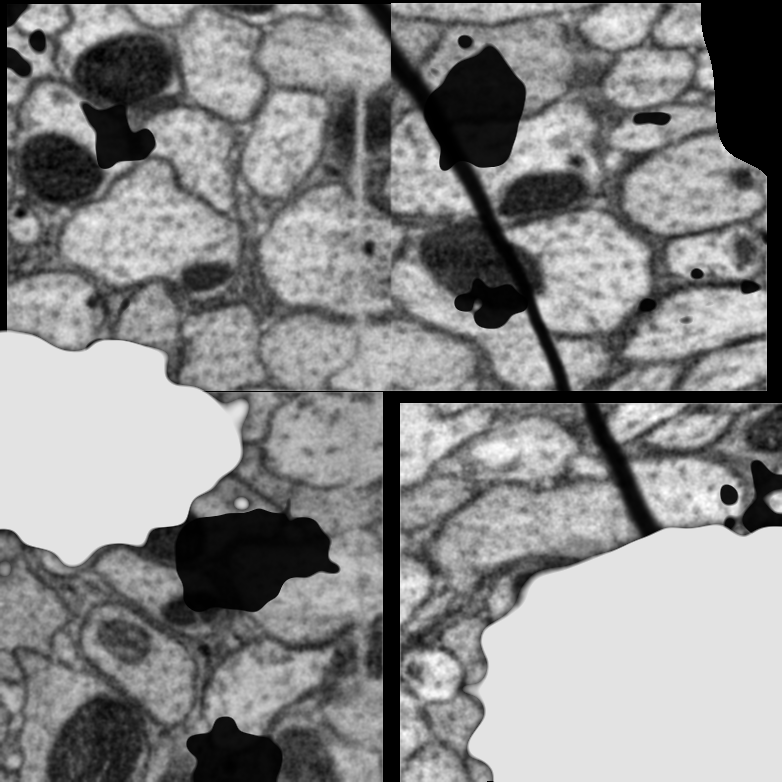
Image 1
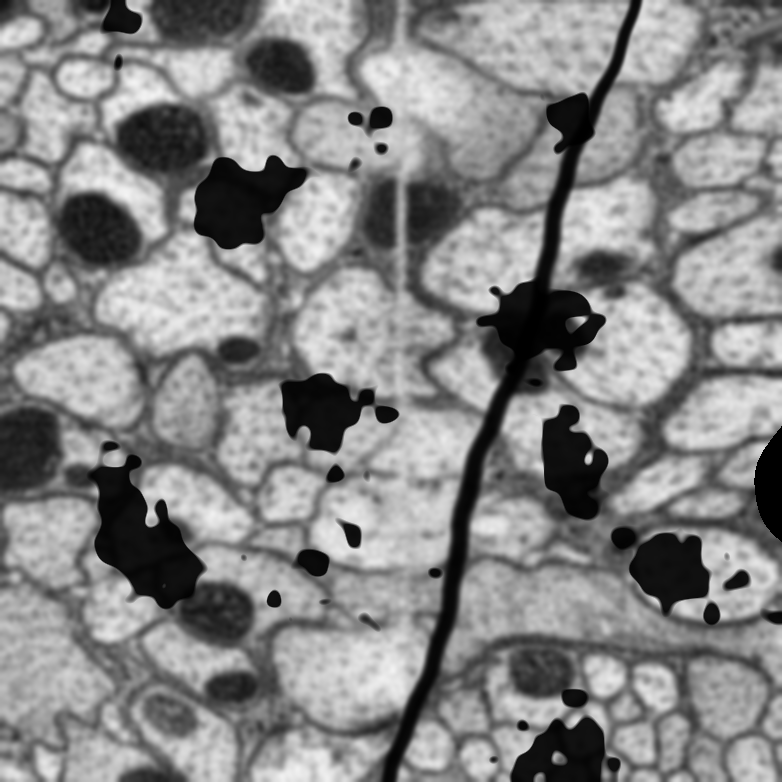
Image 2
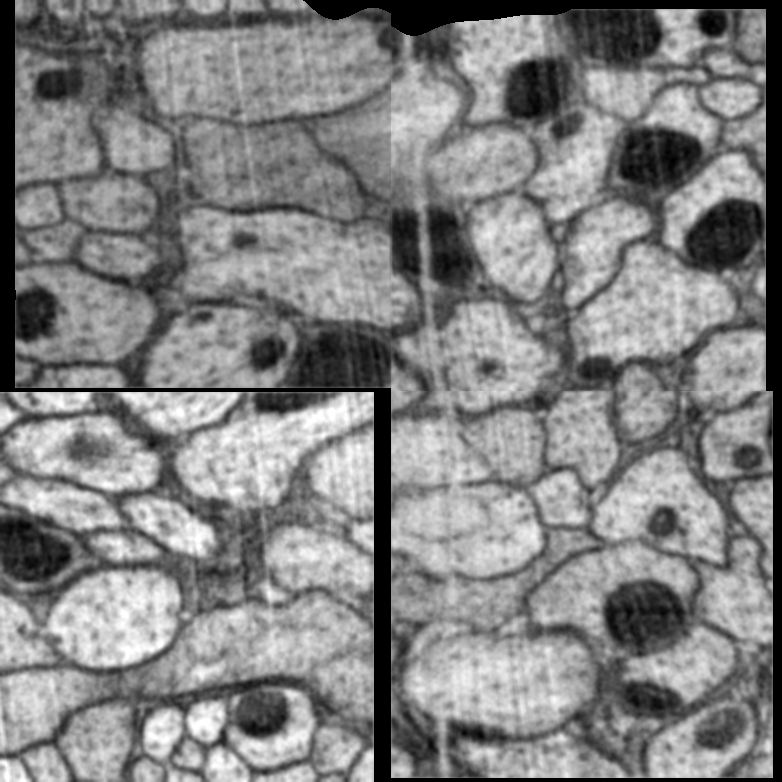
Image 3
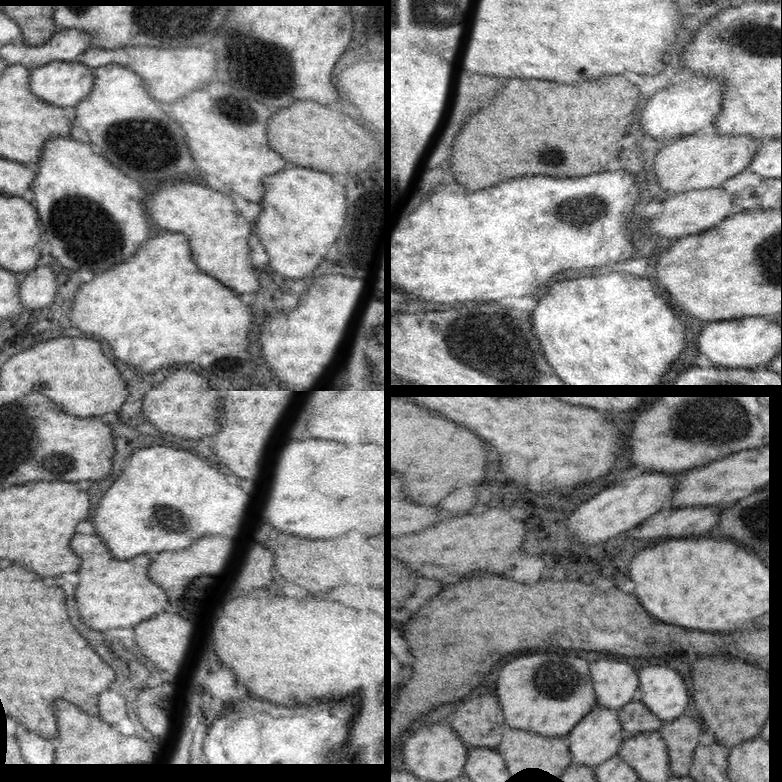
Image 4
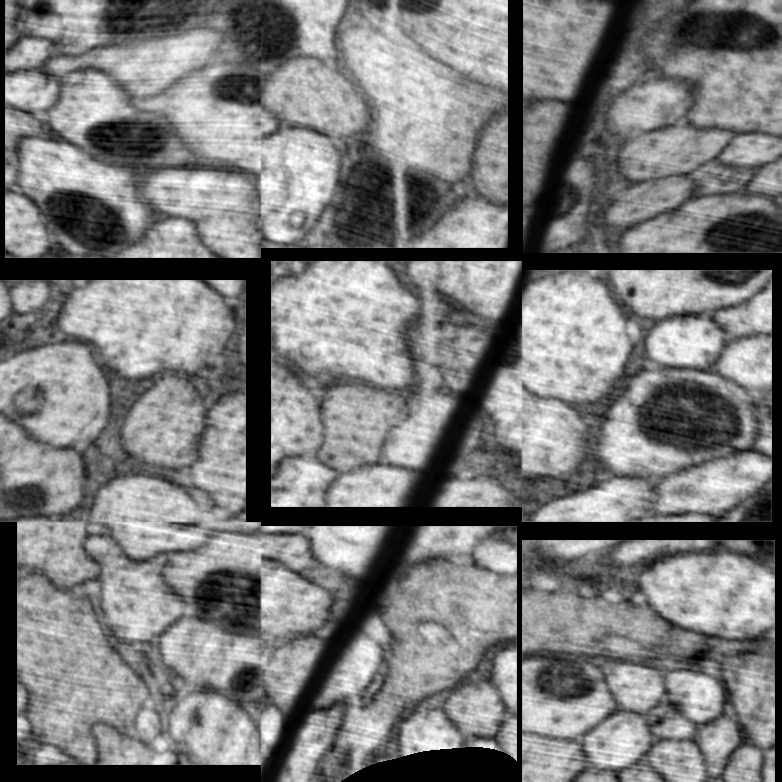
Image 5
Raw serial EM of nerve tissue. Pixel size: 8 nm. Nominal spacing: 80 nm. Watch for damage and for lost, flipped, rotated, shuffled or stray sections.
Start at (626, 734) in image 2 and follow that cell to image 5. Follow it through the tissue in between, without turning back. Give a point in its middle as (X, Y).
(681, 761)

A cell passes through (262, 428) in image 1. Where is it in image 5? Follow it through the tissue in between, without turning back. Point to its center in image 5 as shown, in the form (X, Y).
(299, 489)

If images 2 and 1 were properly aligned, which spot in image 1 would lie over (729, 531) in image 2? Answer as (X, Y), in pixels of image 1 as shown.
(694, 463)

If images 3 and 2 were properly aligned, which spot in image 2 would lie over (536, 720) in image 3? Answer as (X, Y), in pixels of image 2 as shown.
(322, 715)

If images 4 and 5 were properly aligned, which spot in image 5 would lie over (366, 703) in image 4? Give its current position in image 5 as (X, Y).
(351, 710)

